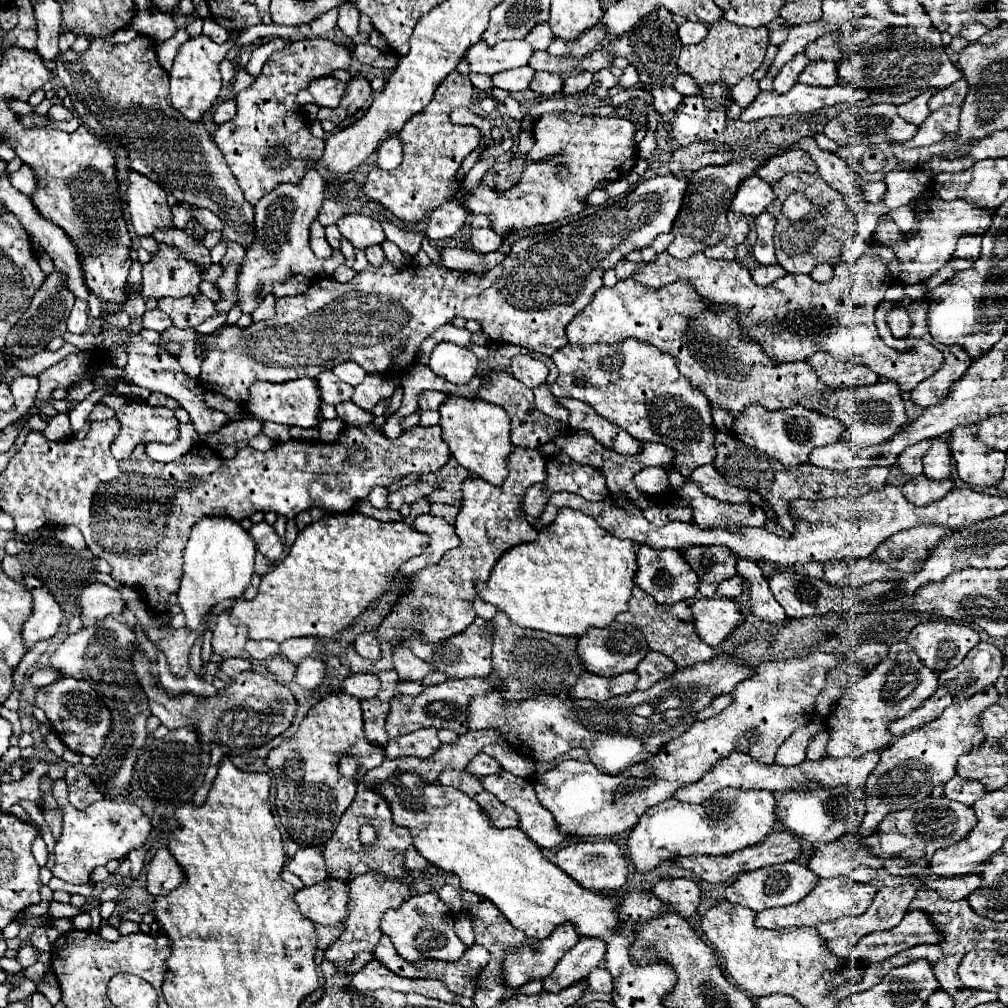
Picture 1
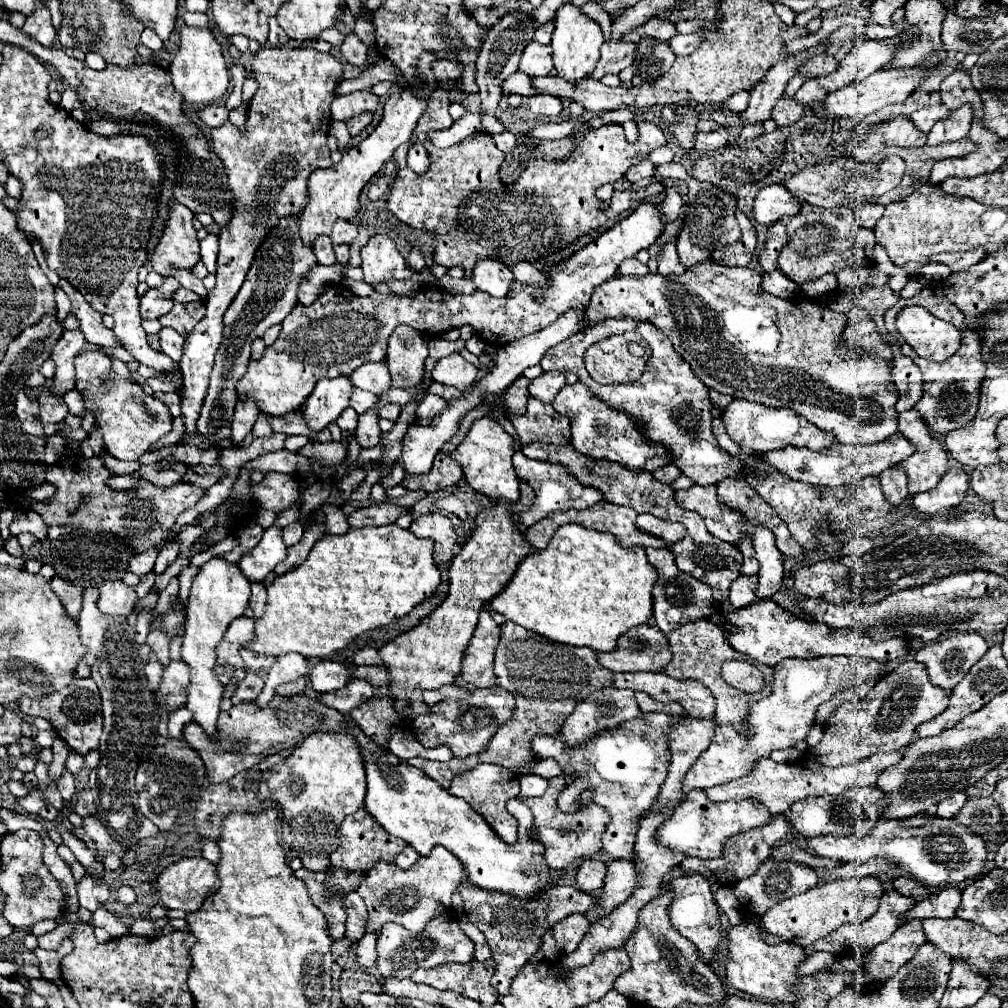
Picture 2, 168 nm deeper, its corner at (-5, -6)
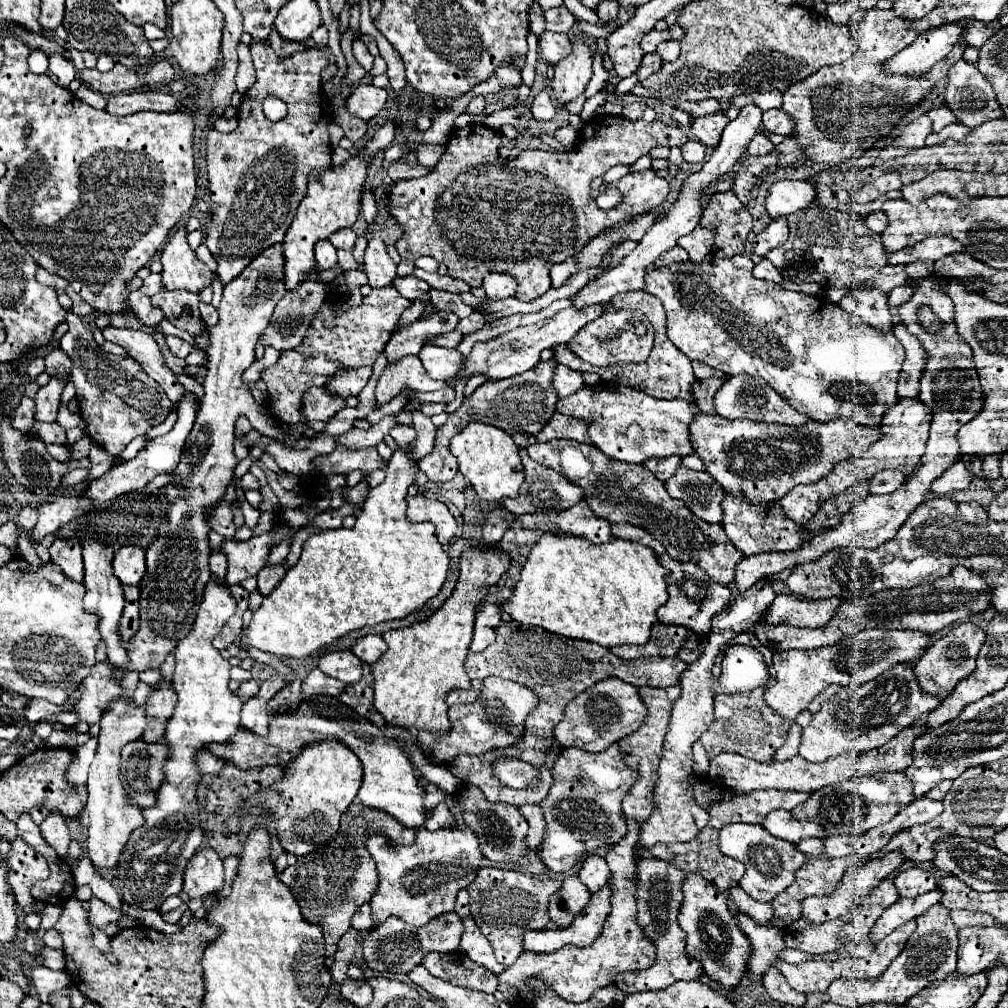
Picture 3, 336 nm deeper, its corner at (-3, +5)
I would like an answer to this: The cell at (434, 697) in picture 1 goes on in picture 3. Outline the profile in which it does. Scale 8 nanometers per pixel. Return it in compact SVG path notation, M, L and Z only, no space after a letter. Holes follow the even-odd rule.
M488 676L482 680L480 696L472 704L458 704L452 706L450 716L450 730L446 734L436 732L418 732L418 744L428 754L434 764L448 764L452 758L464 754L464 756L480 756L494 748L504 748L514 744L514 738L522 734L524 720L530 714L530 710L538 704L538 698L532 690L526 686L502 680L496 676Z

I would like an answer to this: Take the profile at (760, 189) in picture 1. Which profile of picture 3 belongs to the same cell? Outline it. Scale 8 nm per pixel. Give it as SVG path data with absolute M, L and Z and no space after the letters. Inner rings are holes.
M778 180L766 194L766 212L772 218L794 214L816 198L814 186L804 180Z

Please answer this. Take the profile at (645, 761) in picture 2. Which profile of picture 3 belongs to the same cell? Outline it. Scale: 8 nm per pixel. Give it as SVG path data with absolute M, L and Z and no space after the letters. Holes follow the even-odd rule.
M624 816L624 822L628 826L628 834L618 844L614 844L606 854L606 862L614 876L614 892L610 898L612 910L604 922L602 932L598 934L594 944L590 944L586 948L566 945L556 952L548 952L548 954L524 950L510 968L506 968L504 972L498 974L498 990L504 994L504 1000L510 1006L526 1006L528 1002L536 1000L536 990L532 990L528 984L532 978L538 978L544 984L548 984L562 1000L580 1004L580 1002L586 1002L596 990L614 984L614 978L620 972L650 968L650 964L654 964L654 948L650 946L650 940L646 940L644 932L638 928L638 924L634 920L634 912L636 912L634 848L638 842L640 826L636 824L636 820L632 820L628 816Z

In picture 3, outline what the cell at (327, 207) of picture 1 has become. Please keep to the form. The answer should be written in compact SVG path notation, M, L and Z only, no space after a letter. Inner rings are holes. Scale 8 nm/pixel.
M340 228L340 232L334 232L334 234L330 236L330 242L332 242L336 248L344 248L344 250L352 250L354 240L356 240L354 228Z

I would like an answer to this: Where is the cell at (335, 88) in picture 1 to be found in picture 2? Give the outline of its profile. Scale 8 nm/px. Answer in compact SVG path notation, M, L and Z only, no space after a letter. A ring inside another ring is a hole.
M356 91L356 93L350 93L350 95L336 97L332 101L332 107L330 107L332 119L348 121L354 115L360 115L360 113L366 113L366 111L376 113L378 103L380 103L380 99L372 91Z

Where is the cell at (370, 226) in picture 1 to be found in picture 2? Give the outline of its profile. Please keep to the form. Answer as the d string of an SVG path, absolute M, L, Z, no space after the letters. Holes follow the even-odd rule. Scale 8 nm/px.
M388 235L370 237L368 245L362 249L360 267L364 271L364 281L372 287L392 279L410 279L414 275Z

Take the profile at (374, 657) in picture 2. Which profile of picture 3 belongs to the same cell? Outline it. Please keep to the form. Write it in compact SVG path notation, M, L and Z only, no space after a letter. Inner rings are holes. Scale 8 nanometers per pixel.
M364 636L364 638L356 640L356 644L352 646L352 652L362 662L374 664L386 652L386 642L382 640L382 636Z

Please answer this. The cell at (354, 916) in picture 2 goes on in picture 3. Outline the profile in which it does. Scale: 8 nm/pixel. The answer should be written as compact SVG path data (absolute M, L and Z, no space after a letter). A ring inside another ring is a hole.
M362 904L358 908L358 912L354 912L352 916L352 926L360 932L364 930L370 930L372 928L372 916L370 916L370 904Z

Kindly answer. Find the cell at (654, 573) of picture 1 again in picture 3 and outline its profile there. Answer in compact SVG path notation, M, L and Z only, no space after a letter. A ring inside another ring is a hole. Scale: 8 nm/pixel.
M668 554L658 556L658 562L670 570L670 574L666 576L666 584L668 584L668 600L666 604L662 604L656 612L658 622L662 624L678 624L678 626L686 626L694 632L706 634L710 630L710 620L714 614L722 612L730 600L730 590L722 584L716 584L708 578L708 574L698 568L698 564L694 562L676 562L672 560Z

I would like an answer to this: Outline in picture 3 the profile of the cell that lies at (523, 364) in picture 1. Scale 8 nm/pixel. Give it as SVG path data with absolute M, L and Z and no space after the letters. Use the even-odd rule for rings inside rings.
M556 364L554 376L552 376L552 388L558 394L558 398L570 396L582 386L584 386L584 382L582 382L580 372L576 372L576 370L572 370L572 368L564 366L564 364Z

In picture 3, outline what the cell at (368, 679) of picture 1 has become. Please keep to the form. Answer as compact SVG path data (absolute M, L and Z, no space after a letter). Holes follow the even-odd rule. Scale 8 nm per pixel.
M318 668L312 670L302 682L302 698L310 698L314 694L338 696L338 680L322 674Z

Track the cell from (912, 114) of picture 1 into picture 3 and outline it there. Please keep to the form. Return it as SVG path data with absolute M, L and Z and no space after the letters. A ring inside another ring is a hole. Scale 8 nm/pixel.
M942 106L942 108L936 108L936 110L928 110L926 112L932 120L934 120L934 130L940 130L940 128L944 128L946 124L952 124L952 122L958 122L956 120L956 116L946 108L946 106Z

